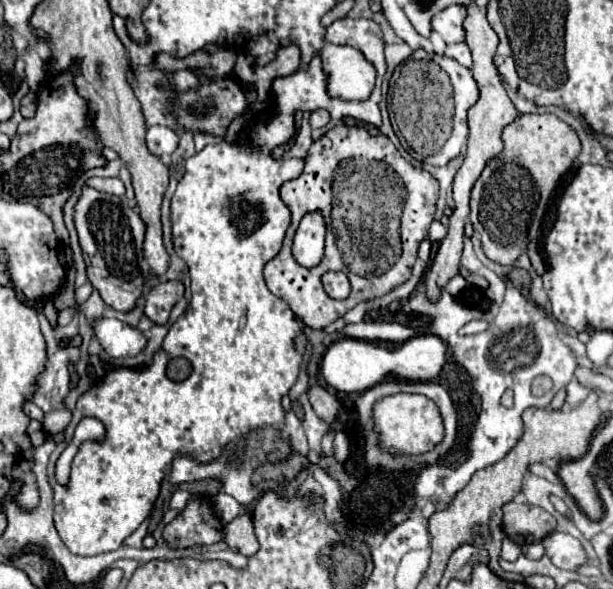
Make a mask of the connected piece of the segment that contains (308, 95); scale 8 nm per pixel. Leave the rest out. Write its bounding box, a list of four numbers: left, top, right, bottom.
[49,17,387,555]

